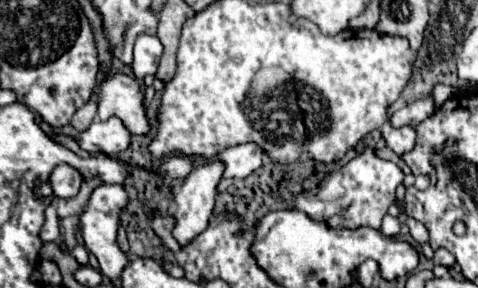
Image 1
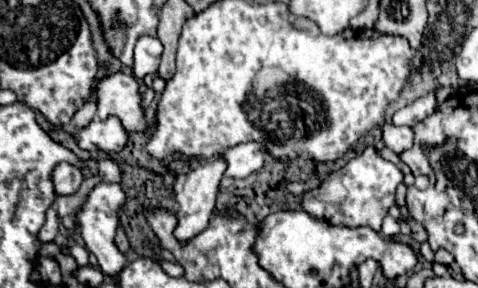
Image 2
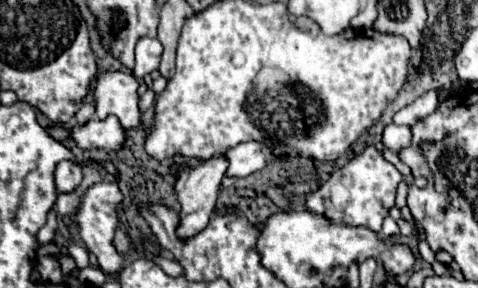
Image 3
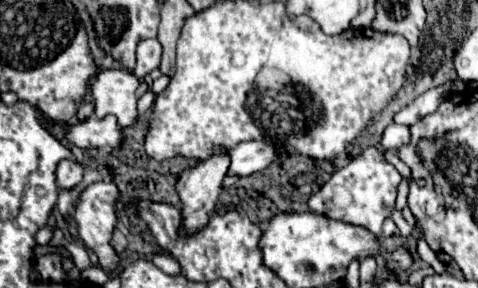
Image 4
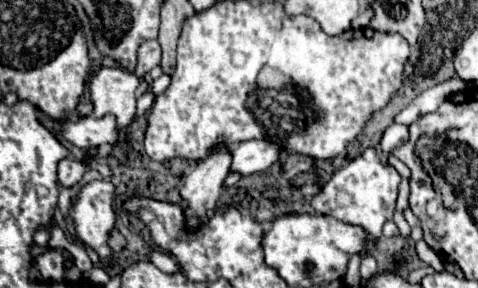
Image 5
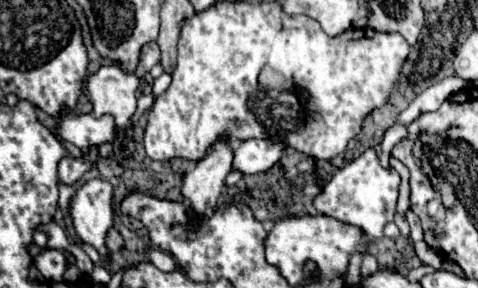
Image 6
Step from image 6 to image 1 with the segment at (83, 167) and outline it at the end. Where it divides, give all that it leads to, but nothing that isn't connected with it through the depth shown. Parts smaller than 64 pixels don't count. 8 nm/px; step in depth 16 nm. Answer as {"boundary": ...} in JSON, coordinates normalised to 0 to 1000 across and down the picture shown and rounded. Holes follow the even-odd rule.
{"boundary":[[[126,569],[100,618],[100,639],[109,646],[109,681],[113,688],[155,688],[167,660],[167,604],[155,583],[142,583],[138,569]]]}

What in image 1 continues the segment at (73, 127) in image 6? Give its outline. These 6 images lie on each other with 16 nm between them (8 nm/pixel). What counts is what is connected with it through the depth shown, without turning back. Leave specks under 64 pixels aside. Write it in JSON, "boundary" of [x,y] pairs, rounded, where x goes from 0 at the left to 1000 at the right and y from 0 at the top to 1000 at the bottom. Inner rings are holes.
{"boundary":[[[230,410],[222,424],[197,417],[184,451],[167,458],[167,479],[167,514],[188,535],[209,528],[222,542],[247,542],[272,507],[276,465],[251,410]]]}

